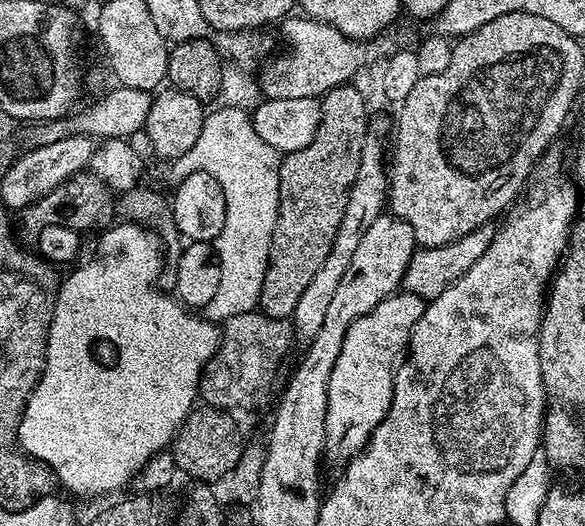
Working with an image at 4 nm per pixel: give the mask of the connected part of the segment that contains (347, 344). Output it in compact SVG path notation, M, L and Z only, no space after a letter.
M397 291L346 330L342 352L330 374L326 410L327 443L336 444L344 458L358 456L364 451L373 430L390 410L392 378L398 361L405 355L414 326L418 318L422 318L425 303L416 294Z

